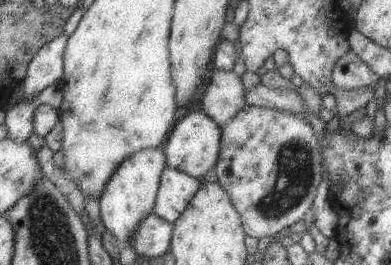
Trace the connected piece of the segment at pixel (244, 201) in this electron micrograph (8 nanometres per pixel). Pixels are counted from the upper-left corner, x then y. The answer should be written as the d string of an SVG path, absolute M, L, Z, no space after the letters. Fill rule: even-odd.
M244 104L220 128L220 147L214 173L220 187L228 194L238 212L245 235L274 237L284 227L289 227L311 209L321 180L321 151L315 131L301 115L286 110L263 108Z

